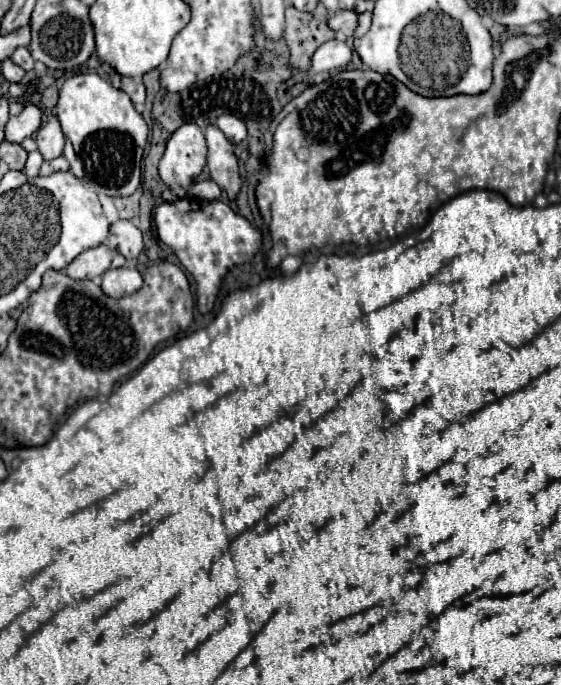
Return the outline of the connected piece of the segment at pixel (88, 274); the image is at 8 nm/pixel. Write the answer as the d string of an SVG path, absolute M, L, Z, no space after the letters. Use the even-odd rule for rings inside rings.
M100 245L80 253L64 271L72 279L96 279L110 267L110 261L112 261L112 249Z

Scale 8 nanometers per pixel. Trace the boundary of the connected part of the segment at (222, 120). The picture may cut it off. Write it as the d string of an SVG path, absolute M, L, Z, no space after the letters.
M222 115L222 117L218 117L216 125L224 131L224 135L226 135L234 145L238 145L238 143L242 143L242 141L246 139L246 125L244 125L244 121L238 119L236 115Z

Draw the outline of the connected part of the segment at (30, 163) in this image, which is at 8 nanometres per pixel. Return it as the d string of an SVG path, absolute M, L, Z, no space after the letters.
M32 151L30 155L28 155L28 161L26 161L26 167L24 167L24 171L26 171L26 175L28 177L36 177L38 175L38 169L40 169L40 165L42 165L42 155L40 155L40 151Z

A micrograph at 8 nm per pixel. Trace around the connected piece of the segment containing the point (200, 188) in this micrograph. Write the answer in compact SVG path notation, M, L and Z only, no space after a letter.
M204 179L204 181L198 181L190 187L188 191L188 197L200 197L204 201L214 201L222 195L222 189L218 187L218 183L212 183L212 179Z

